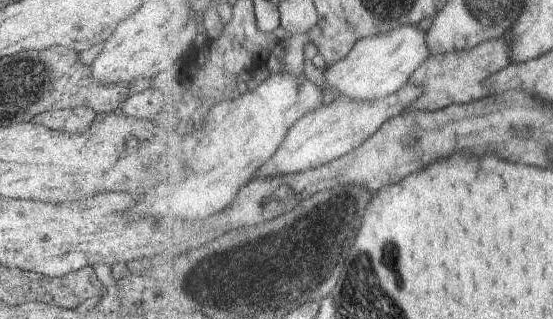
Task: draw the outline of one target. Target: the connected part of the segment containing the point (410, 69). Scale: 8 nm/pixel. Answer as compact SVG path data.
M406 24L392 32L367 36L342 62L325 70L327 83L336 94L350 98L371 101L388 98L412 83L414 74L434 54L429 36L430 32L425 32L419 24Z

